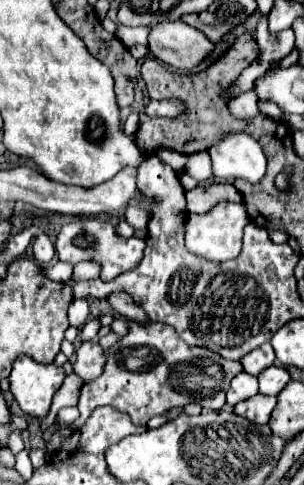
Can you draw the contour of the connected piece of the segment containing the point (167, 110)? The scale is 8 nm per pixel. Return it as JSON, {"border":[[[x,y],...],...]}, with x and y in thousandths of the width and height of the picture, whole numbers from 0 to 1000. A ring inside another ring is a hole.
{"border":[[[533,204],[530,208],[500,208],[467,229],[487,233],[487,237],[500,237],[500,241],[553,241],[553,245],[572,245],[572,241],[586,241],[586,237],[605,233],[605,216],[586,204]]]}

